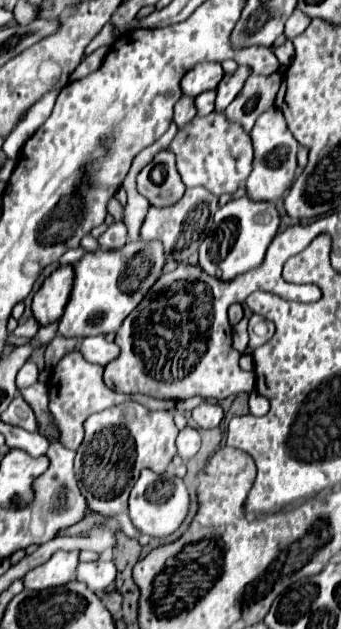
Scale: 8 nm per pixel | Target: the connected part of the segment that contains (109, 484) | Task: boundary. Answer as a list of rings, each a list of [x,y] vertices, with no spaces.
[[[137,401],[121,403],[113,409],[93,413],[83,423],[85,439],[75,455],[75,475],[79,491],[87,499],[87,507],[95,513],[111,517],[119,527],[135,537],[135,527],[127,515],[127,497],[143,467],[165,473],[177,453],[175,439],[179,429],[173,423],[171,411],[149,411]]]

